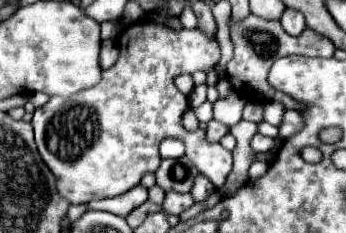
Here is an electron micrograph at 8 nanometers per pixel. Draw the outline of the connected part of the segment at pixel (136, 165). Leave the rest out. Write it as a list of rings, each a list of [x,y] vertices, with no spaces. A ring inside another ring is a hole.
[[[137,22],[119,34],[119,60],[109,70],[103,70],[103,80],[73,96],[51,96],[49,102],[35,110],[33,128],[35,142],[43,162],[57,178],[59,194],[71,204],[87,204],[91,200],[121,196],[135,188],[147,172],[159,168],[159,142],[163,138],[179,138],[186,146],[186,156],[217,186],[221,188],[227,174],[233,168],[233,154],[220,143],[205,140],[205,132],[187,132],[183,128],[183,114],[189,110],[189,100],[181,94],[173,78],[179,74],[191,74],[197,70],[211,70],[221,58],[221,48],[215,36],[207,36],[201,30],[171,30],[153,22]],[[91,110],[99,124],[91,124]]]

